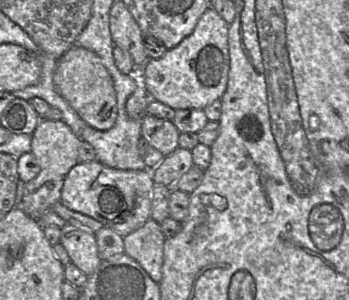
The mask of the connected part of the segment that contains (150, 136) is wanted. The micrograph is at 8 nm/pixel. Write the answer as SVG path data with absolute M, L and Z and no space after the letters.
M146 114L142 119L141 135L164 156L170 155L179 147L180 132L171 120L159 119Z

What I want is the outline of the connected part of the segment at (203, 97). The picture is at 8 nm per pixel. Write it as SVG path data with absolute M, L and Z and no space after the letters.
M211 7L199 18L193 32L176 47L158 59L148 59L141 68L141 86L149 97L174 110L204 109L224 94L228 84L230 56L228 49L229 24Z

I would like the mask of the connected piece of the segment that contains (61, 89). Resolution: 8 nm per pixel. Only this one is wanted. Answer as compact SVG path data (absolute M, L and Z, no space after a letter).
M71 46L57 60L53 82L56 91L87 125L101 131L114 126L118 109L113 79L95 52L80 46Z

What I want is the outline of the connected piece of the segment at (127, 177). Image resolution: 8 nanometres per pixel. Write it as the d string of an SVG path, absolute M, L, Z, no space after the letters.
M98 160L78 162L64 177L60 202L68 209L95 219L124 237L150 219L155 184L151 170L118 170Z

